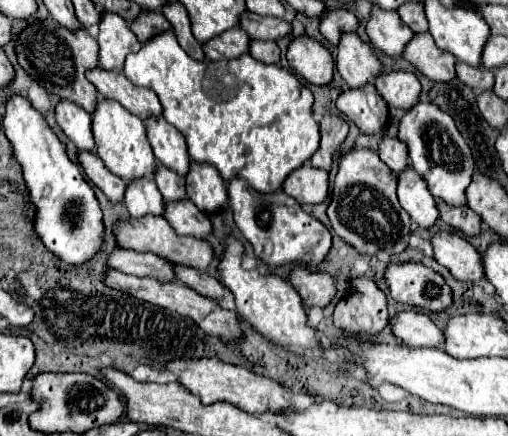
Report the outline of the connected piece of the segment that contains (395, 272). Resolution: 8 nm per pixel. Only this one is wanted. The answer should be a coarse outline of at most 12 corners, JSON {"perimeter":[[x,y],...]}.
{"perimeter":[[418,262],[386,268],[396,302],[430,312],[452,304],[450,286]]}

